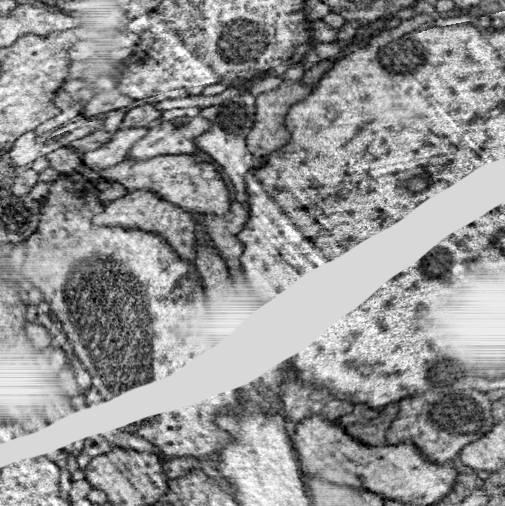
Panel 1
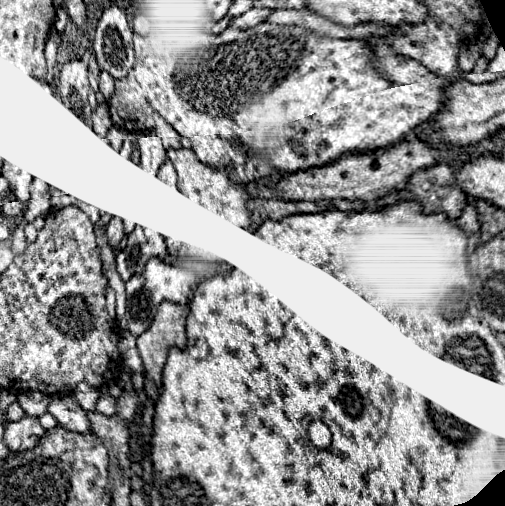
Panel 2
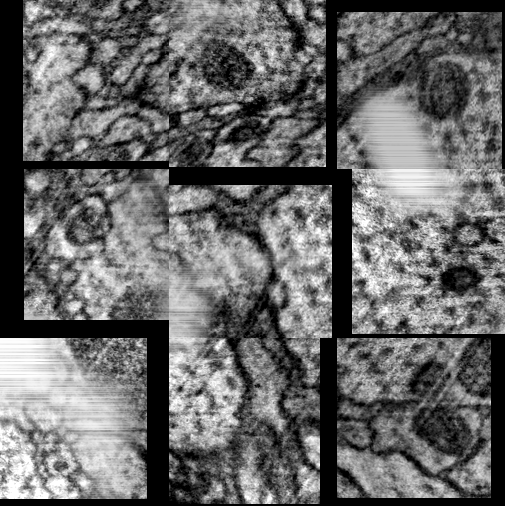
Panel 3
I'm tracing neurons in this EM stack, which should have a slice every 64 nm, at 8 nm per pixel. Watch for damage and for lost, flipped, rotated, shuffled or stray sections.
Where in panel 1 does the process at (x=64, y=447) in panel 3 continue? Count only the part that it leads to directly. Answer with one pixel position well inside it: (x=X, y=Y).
(x=78, y=491)

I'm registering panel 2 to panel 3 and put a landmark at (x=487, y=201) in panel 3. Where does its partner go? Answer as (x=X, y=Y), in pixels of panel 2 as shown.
(x=300, y=470)

